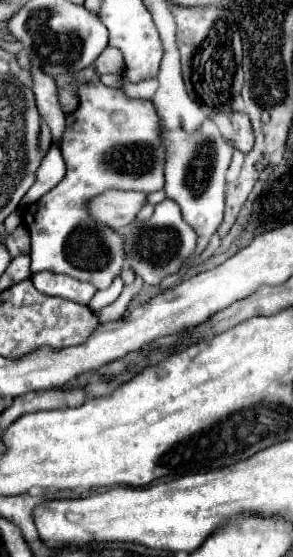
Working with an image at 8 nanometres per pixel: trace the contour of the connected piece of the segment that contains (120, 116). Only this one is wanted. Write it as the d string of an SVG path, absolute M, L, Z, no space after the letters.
M84 68L76 76L58 76L58 84L78 84L80 106L66 118L66 130L60 142L60 150L66 162L66 176L64 180L54 186L48 194L44 194L38 202L30 204L24 212L24 226L32 238L32 252L30 252L30 270L42 272L56 272L68 274L76 280L92 282L98 290L104 290L112 284L116 274L124 262L124 248L122 236L112 228L94 222L86 214L86 202L92 196L98 196L110 188L118 190L138 190L138 192L154 192L164 188L164 146L160 142L160 122L158 114L150 100L134 100L128 98L122 90L108 88L100 82L94 68Z

